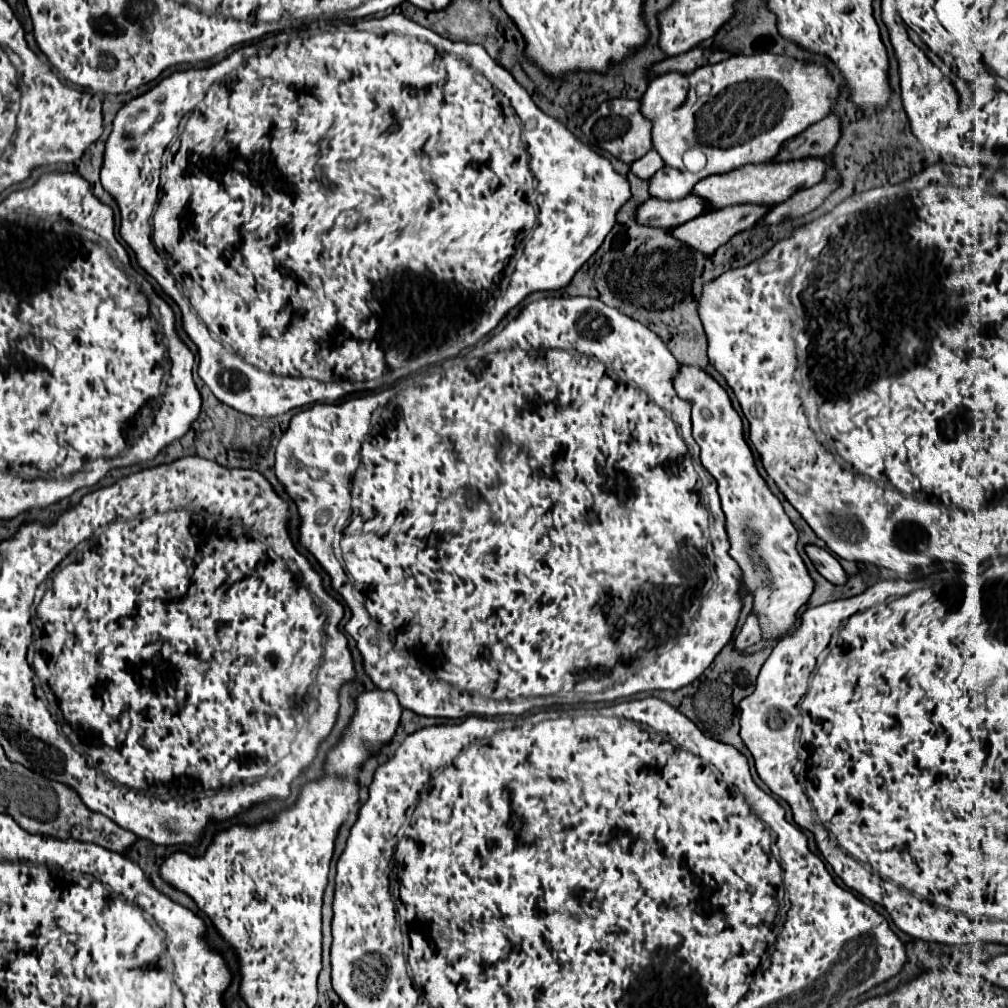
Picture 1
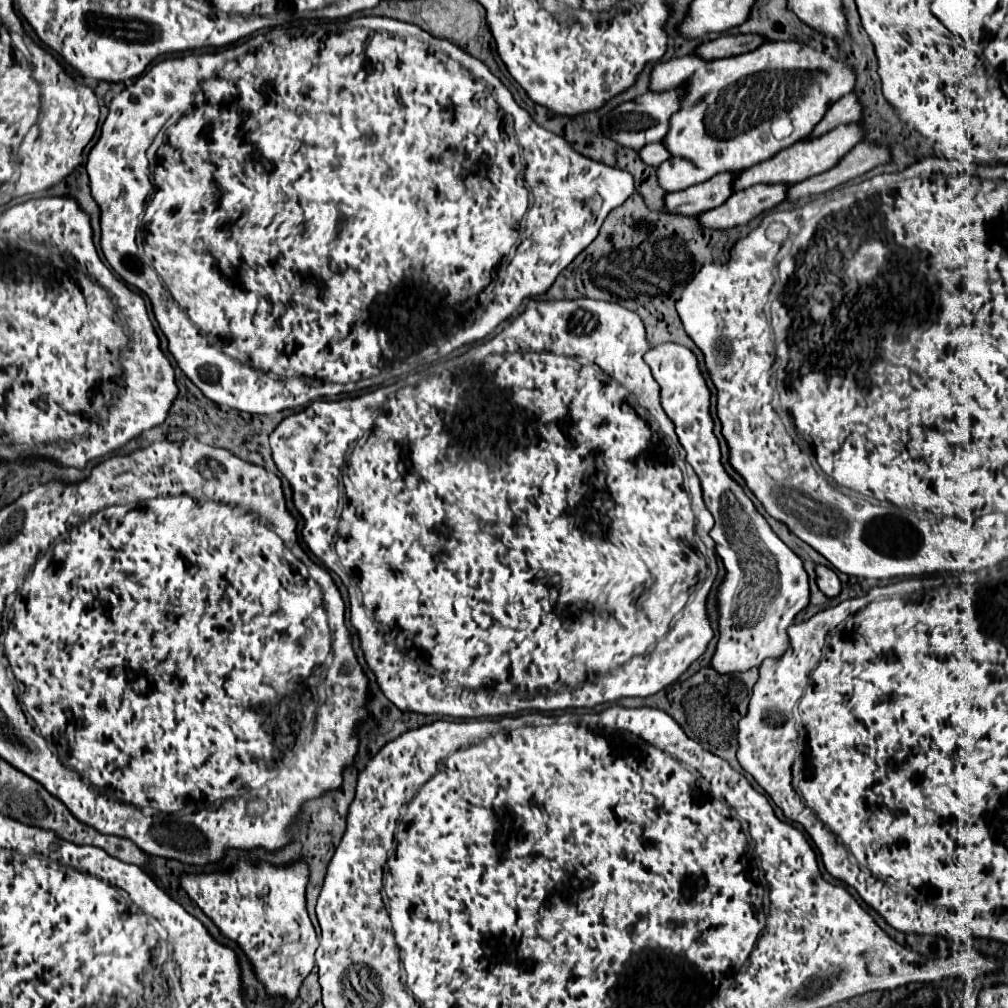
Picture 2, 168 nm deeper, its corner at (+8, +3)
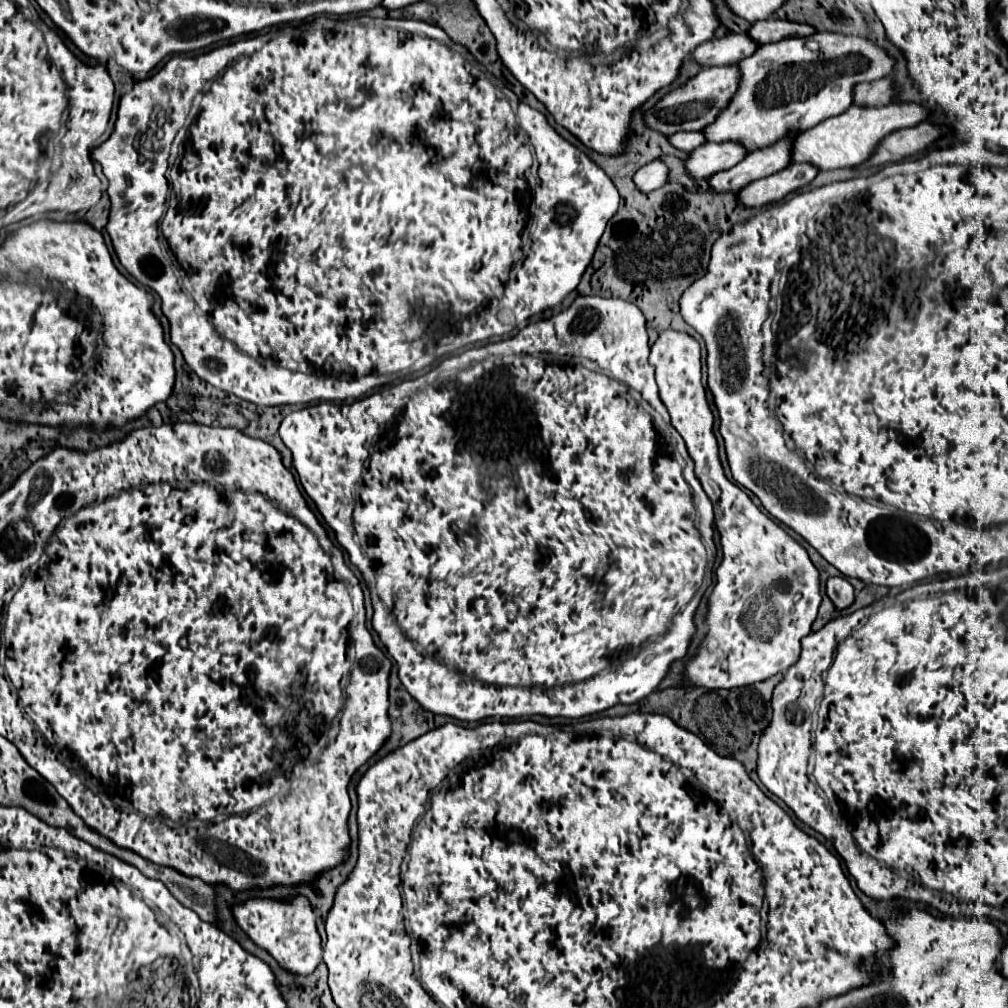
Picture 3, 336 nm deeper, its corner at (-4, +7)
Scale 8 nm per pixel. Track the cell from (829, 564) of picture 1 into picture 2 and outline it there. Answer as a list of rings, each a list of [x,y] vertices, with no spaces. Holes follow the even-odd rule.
[[[817,566],[815,572],[817,572],[817,586],[819,586],[819,590],[827,598],[835,598],[841,592],[841,582],[839,582],[837,574],[831,568],[827,568],[827,566]]]

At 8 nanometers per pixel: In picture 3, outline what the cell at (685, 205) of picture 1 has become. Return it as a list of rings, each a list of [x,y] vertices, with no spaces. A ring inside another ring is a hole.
[[[785,138],[783,142],[777,142],[775,146],[747,154],[747,158],[743,158],[743,162],[711,176],[709,188],[715,192],[739,192],[753,180],[759,180],[763,176],[783,170],[789,164],[791,142],[793,142],[791,138]]]

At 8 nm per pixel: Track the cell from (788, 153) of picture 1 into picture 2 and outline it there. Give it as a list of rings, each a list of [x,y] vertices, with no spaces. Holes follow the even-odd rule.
[[[849,92],[849,94],[845,94],[843,98],[839,98],[839,100],[827,110],[825,118],[815,126],[815,130],[813,130],[811,136],[813,136],[813,138],[815,138],[815,136],[821,136],[821,134],[833,130],[833,128],[839,126],[839,124],[845,124],[845,122],[857,122],[857,120],[861,120],[861,116],[863,116],[863,106],[859,104],[857,94],[855,94],[855,92]]]

